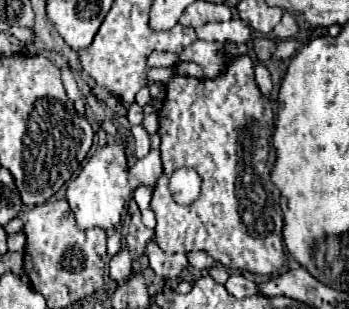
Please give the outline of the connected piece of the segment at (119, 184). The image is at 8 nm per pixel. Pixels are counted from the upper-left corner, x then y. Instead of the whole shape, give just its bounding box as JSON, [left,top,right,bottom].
[66,139,130,229]

